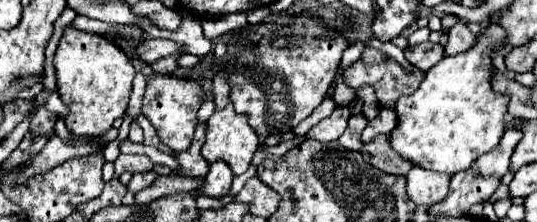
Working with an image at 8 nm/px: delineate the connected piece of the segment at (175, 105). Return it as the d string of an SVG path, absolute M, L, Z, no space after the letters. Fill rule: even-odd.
M151 74L143 98L143 114L157 130L157 136L175 152L189 150L197 124L197 110L203 104L203 88L197 80L179 78L173 74Z

